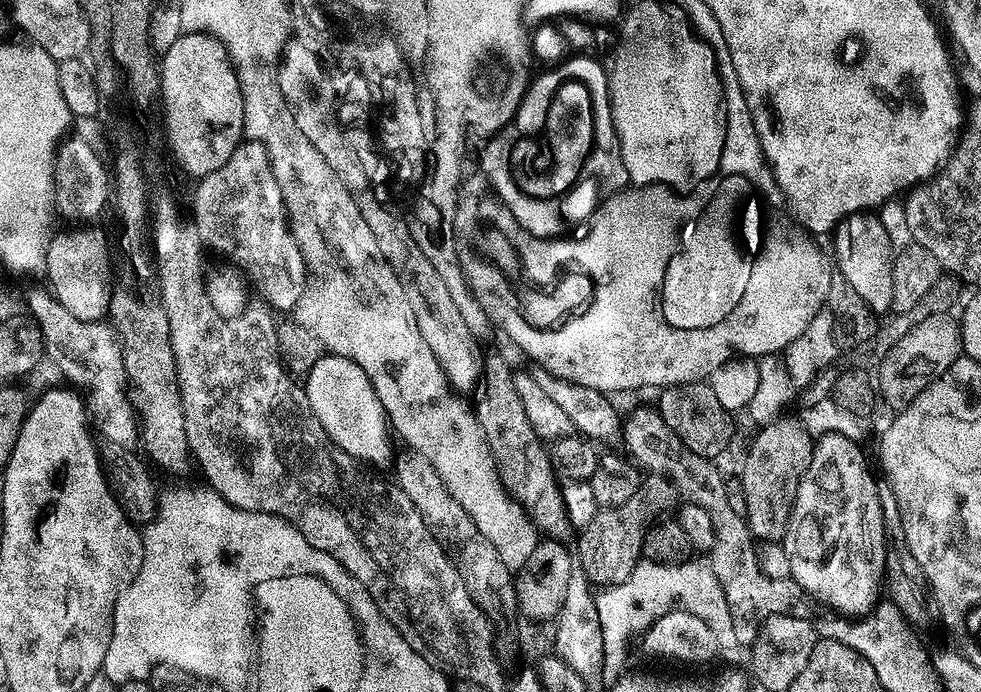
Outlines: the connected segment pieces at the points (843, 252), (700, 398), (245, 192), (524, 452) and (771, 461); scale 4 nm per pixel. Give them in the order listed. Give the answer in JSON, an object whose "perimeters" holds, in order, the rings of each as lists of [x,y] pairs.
{"perimeters":[[[[868,210],[852,212],[837,223],[832,238],[832,244],[836,247],[834,264],[839,275],[844,276],[846,282],[850,282],[850,286],[854,286],[854,291],[868,303],[872,312],[883,314],[887,308],[891,309],[893,307],[894,249],[890,242],[890,234],[886,234],[886,229],[882,227],[879,215]]],[[[706,382],[675,384],[663,389],[659,396],[660,417],[664,419],[666,426],[670,426],[670,430],[674,430],[674,434],[678,434],[686,447],[694,450],[694,454],[715,461],[716,456],[727,450],[728,443],[732,440],[733,417],[719,404],[714,390]]],[[[245,139],[236,147],[234,154],[230,154],[226,166],[214,170],[214,174],[199,177],[197,184],[200,185],[196,188],[190,216],[200,235],[201,245],[209,253],[212,251],[220,256],[229,256],[228,260],[247,277],[255,295],[257,292],[269,309],[277,313],[291,313],[308,287],[308,267],[304,265],[302,250],[288,227],[288,211],[284,205],[282,190],[278,186],[278,178],[274,176],[264,144]]],[[[492,356],[489,360],[487,357],[482,364],[482,379],[475,397],[476,404],[474,400],[474,411],[506,490],[524,507],[528,517],[545,537],[564,538],[570,532],[570,525],[562,490],[553,475],[545,441],[534,434],[534,426],[530,426],[526,418],[526,410],[518,399],[518,390],[512,381],[513,375],[514,368],[502,357]]],[[[777,418],[771,424],[763,425],[760,432],[752,440],[752,445],[748,448],[748,457],[744,460],[744,473],[738,476],[740,485],[746,490],[746,519],[748,528],[757,541],[774,540],[783,541],[788,523],[792,517],[792,507],[798,494],[798,486],[810,466],[812,449],[814,447],[814,437],[812,433],[804,429],[803,423],[799,419],[784,420]]]]}

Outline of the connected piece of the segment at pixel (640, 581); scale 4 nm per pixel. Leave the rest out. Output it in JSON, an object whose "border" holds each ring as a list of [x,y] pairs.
{"border":[[[696,558],[686,564],[637,564],[632,576],[618,586],[601,588],[595,593],[596,610],[600,619],[602,642],[604,643],[604,668],[622,672],[618,663],[624,656],[628,639],[639,637],[658,618],[677,609],[694,614],[714,630],[721,642],[734,637],[734,622],[730,618],[730,606],[726,606],[726,594],[714,574],[711,563],[699,564]]]}

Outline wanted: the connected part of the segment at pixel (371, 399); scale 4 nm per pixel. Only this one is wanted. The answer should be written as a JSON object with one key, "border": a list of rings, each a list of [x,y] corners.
{"border":[[[325,354],[321,360],[314,362],[314,370],[308,372],[306,391],[318,422],[322,422],[326,434],[330,434],[332,441],[346,450],[346,454],[368,466],[393,463],[394,436],[390,431],[388,416],[362,366],[350,358]]]}

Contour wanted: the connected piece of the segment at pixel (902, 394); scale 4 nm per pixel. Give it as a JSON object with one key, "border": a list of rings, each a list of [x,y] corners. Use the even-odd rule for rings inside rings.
{"border":[[[955,315],[932,316],[909,330],[904,338],[886,356],[878,369],[878,396],[892,410],[912,404],[918,394],[933,380],[938,379],[962,354],[960,320]]]}

